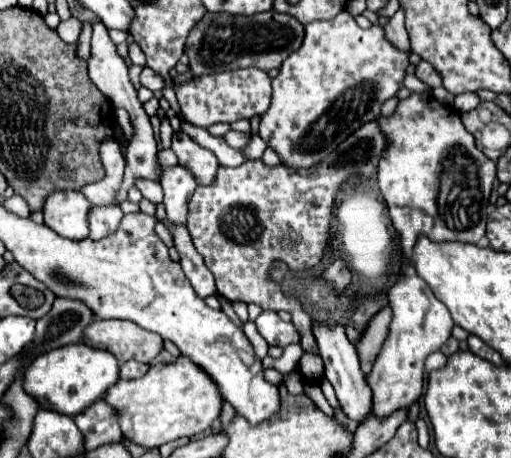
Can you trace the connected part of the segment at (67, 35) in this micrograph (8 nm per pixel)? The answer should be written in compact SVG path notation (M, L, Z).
M71 17L67 21L61 21L59 27L57 27L57 33L65 43L77 43L79 31L81 31L81 21L75 19L75 17Z

